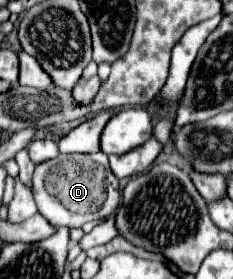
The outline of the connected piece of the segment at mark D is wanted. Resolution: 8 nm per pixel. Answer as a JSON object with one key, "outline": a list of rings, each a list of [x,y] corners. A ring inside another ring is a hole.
{"outline":[[[98,151],[90,155],[58,155],[52,161],[44,161],[36,165],[32,175],[32,193],[38,205],[38,213],[48,219],[52,227],[82,227],[88,221],[114,215],[120,203],[120,185],[108,165],[108,155]],[[54,173],[54,175],[52,175]],[[54,181],[54,187],[52,187]],[[104,201],[104,209],[102,209]]]}

